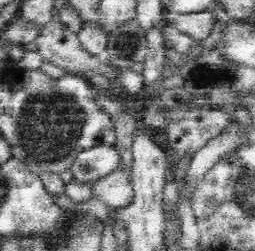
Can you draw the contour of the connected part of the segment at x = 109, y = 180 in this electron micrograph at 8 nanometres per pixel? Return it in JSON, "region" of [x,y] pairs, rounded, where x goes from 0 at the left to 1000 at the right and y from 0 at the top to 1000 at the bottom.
{"region":[[[467,673],[349,733],[349,789],[424,829],[463,829],[494,813],[510,797],[514,765],[510,697]]]}

